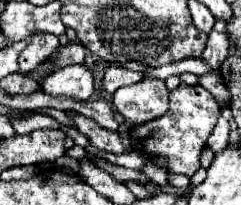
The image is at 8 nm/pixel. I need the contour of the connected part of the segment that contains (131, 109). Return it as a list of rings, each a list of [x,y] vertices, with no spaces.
[[[146,79],[114,91],[112,105],[128,123],[140,125],[160,117],[168,109],[168,89],[160,79]]]

